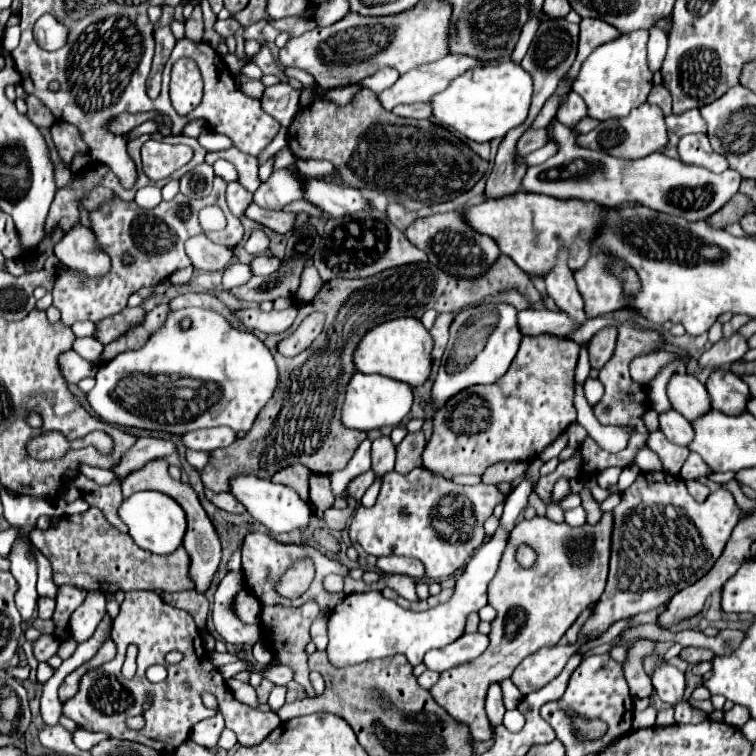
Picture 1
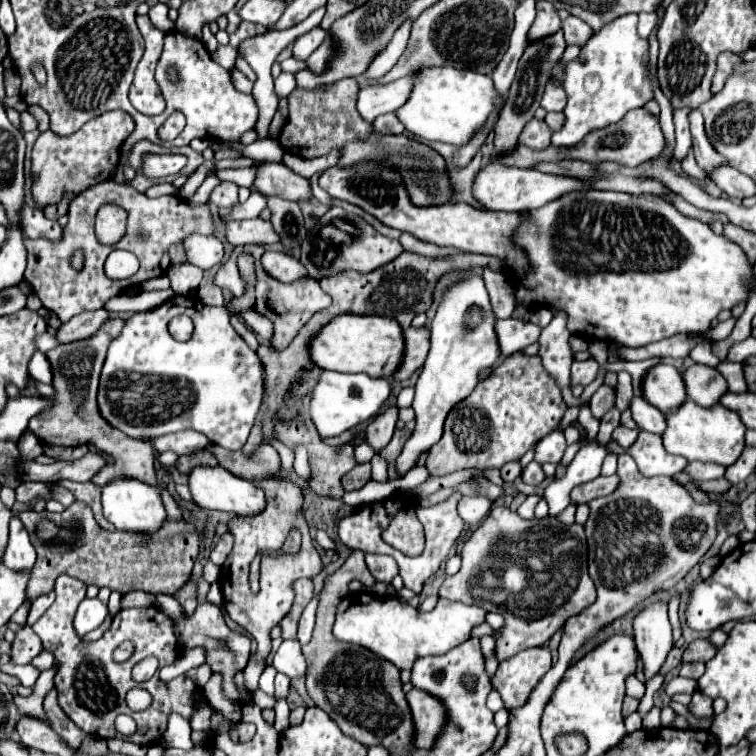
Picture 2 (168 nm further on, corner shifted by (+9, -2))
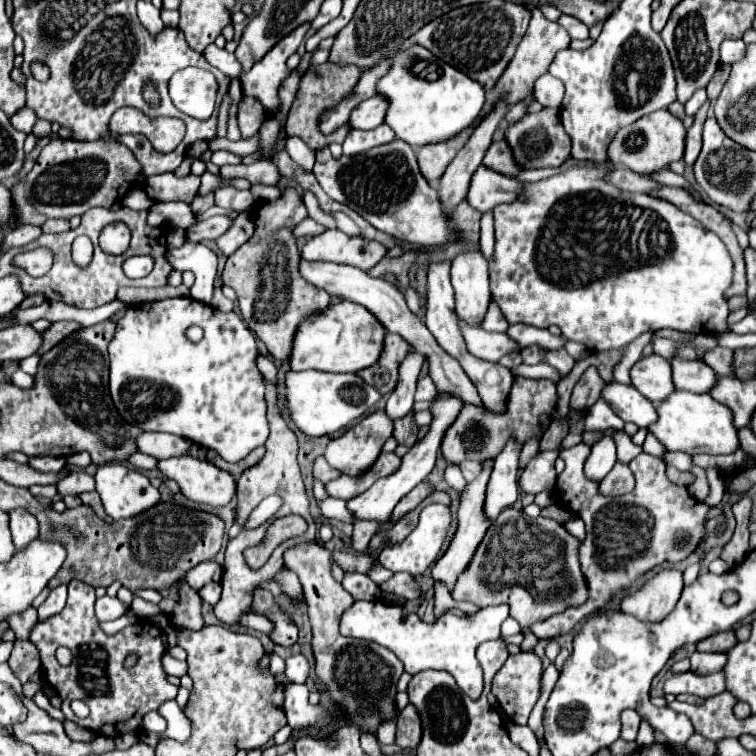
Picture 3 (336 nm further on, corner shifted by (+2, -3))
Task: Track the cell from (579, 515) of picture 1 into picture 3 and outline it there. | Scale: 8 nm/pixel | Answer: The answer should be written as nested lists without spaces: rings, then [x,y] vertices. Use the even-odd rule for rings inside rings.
[[[604,435],[592,449],[584,463],[584,475],[594,481],[602,481],[616,463],[616,445],[614,439]]]

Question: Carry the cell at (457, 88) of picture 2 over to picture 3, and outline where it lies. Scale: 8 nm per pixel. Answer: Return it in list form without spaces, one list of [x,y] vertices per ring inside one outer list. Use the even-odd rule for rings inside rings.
[[[412,45],[408,51],[392,51],[392,69],[378,81],[378,93],[390,101],[386,123],[394,129],[396,137],[410,143],[414,149],[440,139],[454,139],[454,135],[468,129],[480,115],[486,93],[478,81],[466,73],[436,59],[428,49]]]

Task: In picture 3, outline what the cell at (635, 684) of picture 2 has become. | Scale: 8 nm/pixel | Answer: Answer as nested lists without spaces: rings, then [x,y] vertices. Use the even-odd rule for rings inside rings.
[[[642,719],[640,723],[640,731],[638,731],[638,737],[636,737],[636,743],[646,747],[646,745],[652,745],[654,743],[654,737],[652,737],[652,727],[648,723],[648,719]]]

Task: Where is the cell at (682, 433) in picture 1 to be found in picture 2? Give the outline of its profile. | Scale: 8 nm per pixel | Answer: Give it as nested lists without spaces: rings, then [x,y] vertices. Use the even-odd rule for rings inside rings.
[[[639,396],[631,398],[629,408],[631,408],[633,420],[637,422],[637,426],[641,430],[647,430],[647,432],[653,432],[653,434],[663,434],[663,426],[667,426],[667,424],[663,422],[661,410],[657,410],[645,398],[639,398]]]

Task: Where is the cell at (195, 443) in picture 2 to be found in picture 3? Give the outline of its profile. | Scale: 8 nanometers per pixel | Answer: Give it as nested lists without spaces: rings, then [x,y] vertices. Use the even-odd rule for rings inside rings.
[[[142,433],[138,437],[138,451],[148,453],[156,459],[186,455],[190,447],[192,447],[190,439],[182,439],[170,433]]]

